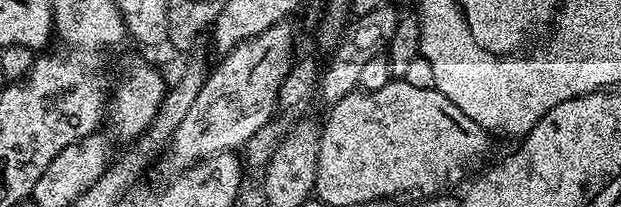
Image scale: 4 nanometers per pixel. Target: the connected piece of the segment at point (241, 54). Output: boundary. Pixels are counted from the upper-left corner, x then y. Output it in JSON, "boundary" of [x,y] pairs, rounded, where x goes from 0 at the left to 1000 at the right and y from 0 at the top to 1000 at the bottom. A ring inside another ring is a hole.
{"boundary":[[[462,106],[444,111],[435,140],[390,198],[366,251],[348,329],[333,348],[333,382],[312,507],[287,599],[271,691],[267,763],[279,831],[301,826],[340,749],[359,729],[378,734],[406,691],[432,594],[432,536],[446,531],[448,430],[469,333],[470,150]]]}

